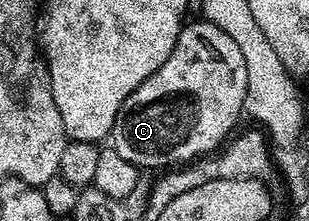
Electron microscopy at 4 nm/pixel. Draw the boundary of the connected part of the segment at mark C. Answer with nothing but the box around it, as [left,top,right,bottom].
[109,21,249,172]

